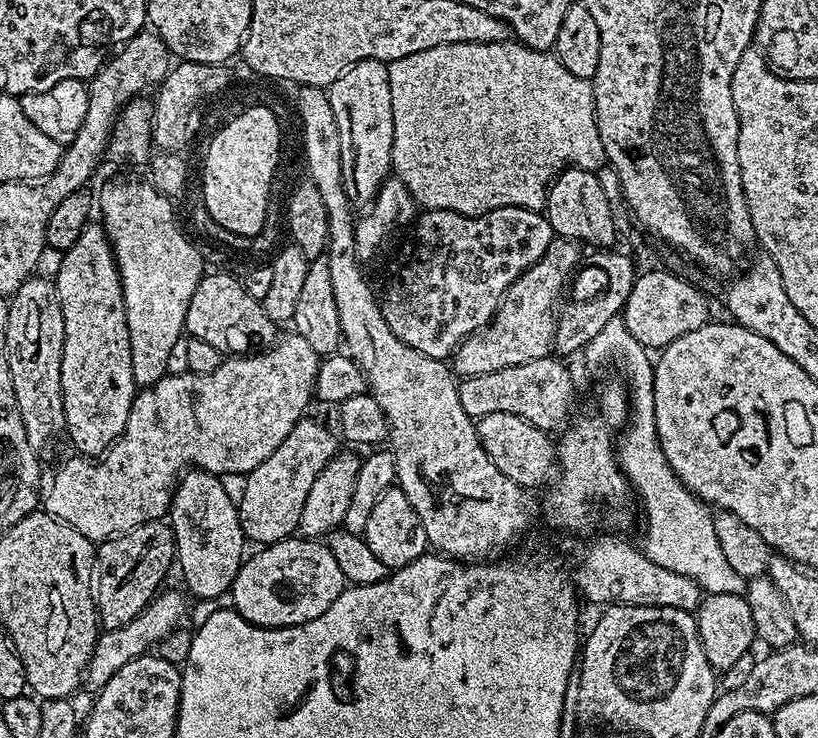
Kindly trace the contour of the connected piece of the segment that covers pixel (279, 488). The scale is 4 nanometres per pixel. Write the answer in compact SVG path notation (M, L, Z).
M311 418L299 420L294 430L286 434L282 446L278 446L262 466L247 473L243 481L244 493L238 496L240 525L245 537L251 543L253 540L256 546L277 544L279 540L289 539L299 529L302 505L310 494L310 486L314 486L314 478L322 474L322 466L326 466L338 451L335 431L324 424Z

